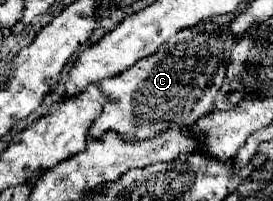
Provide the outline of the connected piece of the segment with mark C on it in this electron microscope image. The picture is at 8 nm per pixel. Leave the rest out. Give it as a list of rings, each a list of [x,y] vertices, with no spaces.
[[[201,23],[175,33],[157,53],[137,61],[129,71],[99,81],[107,97],[101,115],[91,123],[89,137],[101,139],[103,133],[115,131],[123,141],[151,139],[171,127],[187,127],[213,111],[213,99],[225,79],[229,51],[237,39],[227,25]]]

